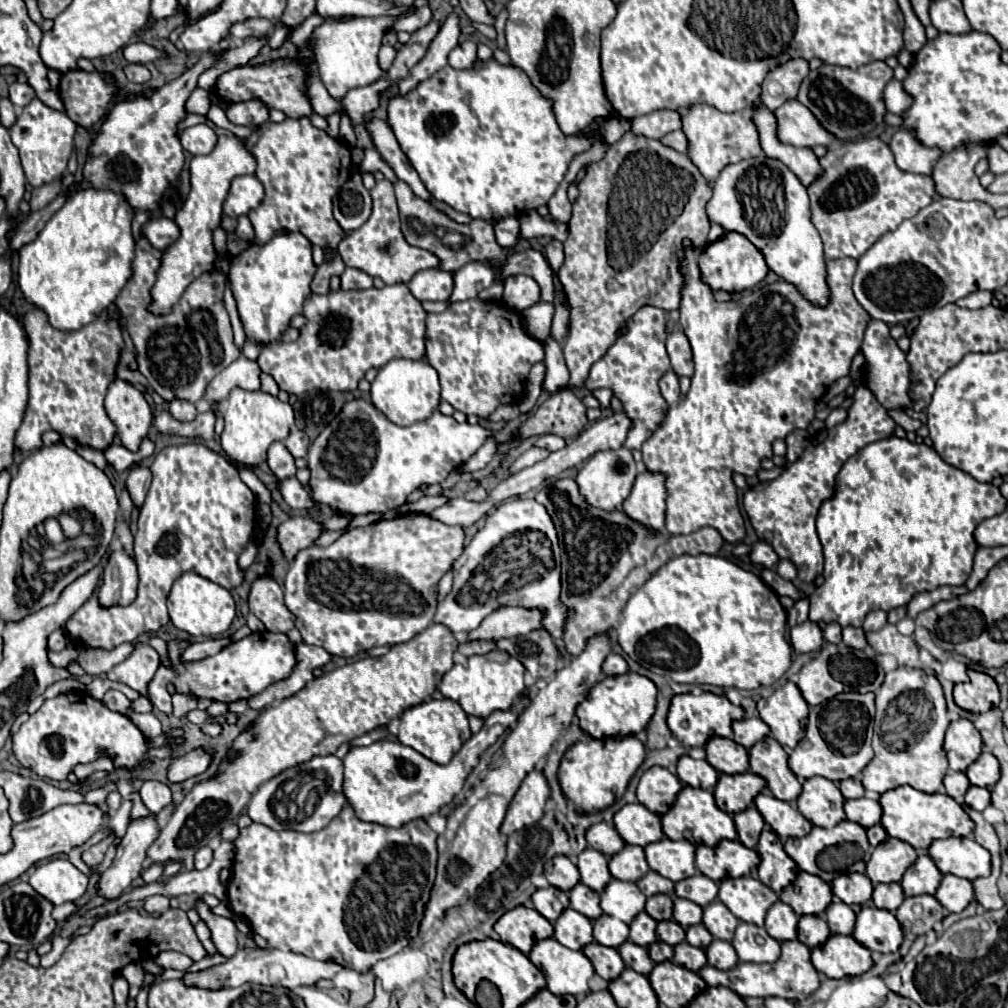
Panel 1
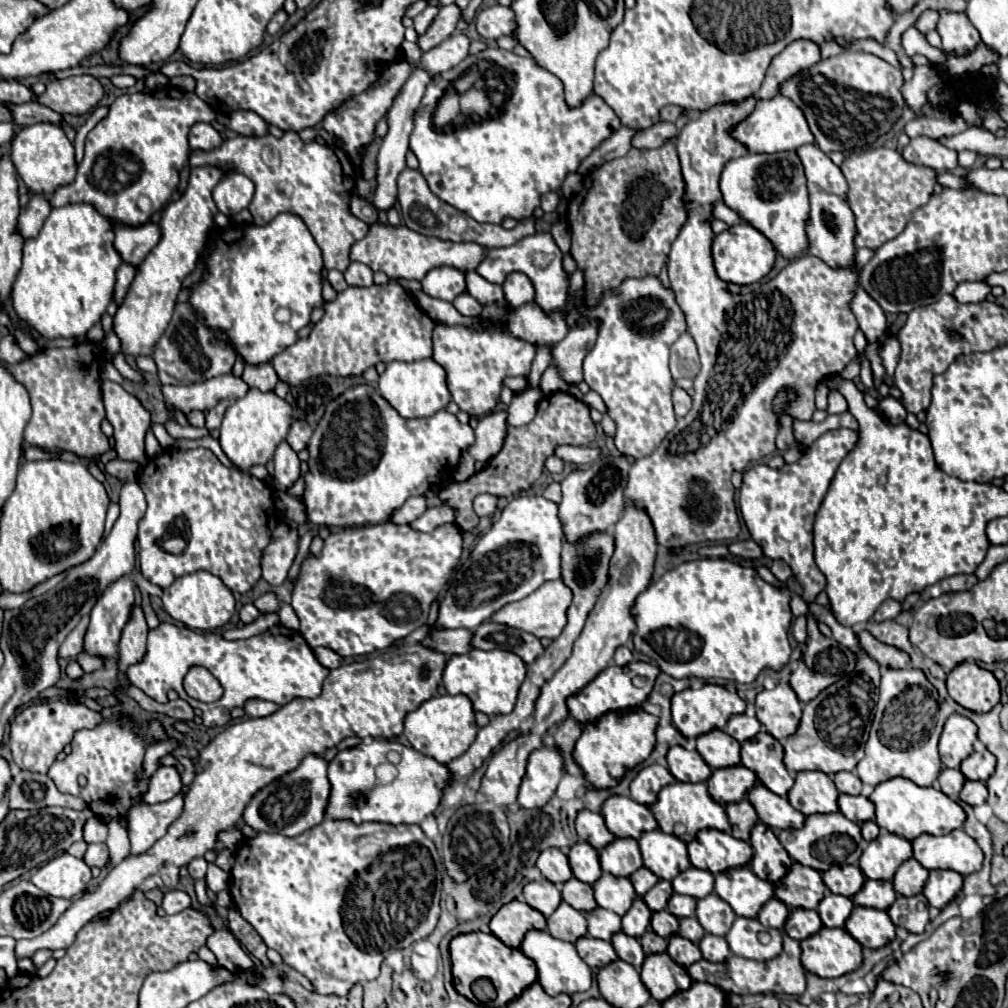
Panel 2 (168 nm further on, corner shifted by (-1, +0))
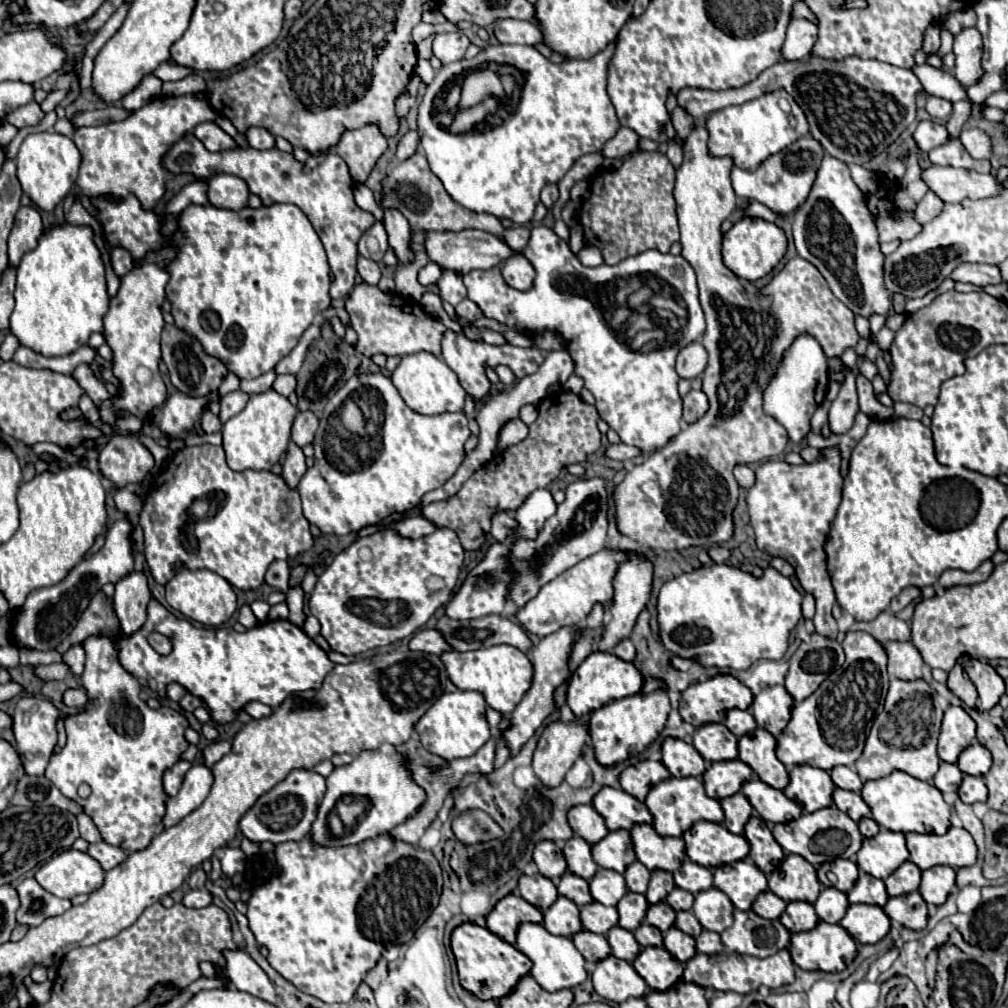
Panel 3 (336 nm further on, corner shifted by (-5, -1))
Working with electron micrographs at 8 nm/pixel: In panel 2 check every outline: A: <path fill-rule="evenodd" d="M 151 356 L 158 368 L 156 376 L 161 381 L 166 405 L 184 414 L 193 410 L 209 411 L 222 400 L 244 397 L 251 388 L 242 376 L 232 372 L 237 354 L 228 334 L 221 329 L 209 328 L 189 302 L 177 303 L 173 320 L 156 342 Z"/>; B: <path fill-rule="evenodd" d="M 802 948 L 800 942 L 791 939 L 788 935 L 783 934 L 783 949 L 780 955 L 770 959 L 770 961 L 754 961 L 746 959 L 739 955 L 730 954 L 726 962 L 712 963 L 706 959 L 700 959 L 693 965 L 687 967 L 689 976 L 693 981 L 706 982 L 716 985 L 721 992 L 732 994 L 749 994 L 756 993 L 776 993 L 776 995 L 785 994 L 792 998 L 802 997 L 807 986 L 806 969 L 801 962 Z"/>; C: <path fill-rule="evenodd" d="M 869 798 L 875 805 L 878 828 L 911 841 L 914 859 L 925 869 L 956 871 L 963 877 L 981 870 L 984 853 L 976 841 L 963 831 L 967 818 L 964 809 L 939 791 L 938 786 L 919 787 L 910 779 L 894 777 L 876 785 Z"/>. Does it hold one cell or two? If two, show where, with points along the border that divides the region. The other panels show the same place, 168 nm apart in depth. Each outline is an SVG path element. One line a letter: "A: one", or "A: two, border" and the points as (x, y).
A: two, border (231, 372), (190, 384), (174, 385), (164, 383), (162, 385)
B: one
C: two, border (962, 829), (956, 828), (940, 835), (920, 834), (911, 842)

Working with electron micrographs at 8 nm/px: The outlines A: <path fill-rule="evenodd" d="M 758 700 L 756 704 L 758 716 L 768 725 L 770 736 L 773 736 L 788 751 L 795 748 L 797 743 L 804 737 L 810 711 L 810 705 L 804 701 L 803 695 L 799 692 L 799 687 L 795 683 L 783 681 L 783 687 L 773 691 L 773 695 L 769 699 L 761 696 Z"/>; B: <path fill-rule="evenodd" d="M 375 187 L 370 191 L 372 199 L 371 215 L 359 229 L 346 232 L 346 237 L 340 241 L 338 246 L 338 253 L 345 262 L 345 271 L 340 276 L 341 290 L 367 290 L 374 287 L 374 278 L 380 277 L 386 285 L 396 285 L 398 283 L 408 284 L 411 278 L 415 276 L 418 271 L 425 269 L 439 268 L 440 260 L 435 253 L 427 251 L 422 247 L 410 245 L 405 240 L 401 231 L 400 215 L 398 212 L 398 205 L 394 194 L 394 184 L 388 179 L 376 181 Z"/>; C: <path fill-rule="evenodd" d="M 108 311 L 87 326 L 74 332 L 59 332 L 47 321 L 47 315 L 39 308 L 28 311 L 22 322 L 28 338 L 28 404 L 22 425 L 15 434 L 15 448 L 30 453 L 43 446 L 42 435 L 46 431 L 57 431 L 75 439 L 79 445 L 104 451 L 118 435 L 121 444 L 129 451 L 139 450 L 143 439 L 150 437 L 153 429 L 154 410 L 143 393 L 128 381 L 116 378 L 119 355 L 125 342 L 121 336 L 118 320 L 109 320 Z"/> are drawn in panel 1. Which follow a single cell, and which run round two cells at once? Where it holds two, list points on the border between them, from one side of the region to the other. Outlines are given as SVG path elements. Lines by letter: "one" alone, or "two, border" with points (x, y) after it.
A: one
B: two, border (346, 267), (361, 268), (373, 278)
C: two, border (116, 378), (106, 388), (103, 400), (104, 411), (116, 429), (116, 434)

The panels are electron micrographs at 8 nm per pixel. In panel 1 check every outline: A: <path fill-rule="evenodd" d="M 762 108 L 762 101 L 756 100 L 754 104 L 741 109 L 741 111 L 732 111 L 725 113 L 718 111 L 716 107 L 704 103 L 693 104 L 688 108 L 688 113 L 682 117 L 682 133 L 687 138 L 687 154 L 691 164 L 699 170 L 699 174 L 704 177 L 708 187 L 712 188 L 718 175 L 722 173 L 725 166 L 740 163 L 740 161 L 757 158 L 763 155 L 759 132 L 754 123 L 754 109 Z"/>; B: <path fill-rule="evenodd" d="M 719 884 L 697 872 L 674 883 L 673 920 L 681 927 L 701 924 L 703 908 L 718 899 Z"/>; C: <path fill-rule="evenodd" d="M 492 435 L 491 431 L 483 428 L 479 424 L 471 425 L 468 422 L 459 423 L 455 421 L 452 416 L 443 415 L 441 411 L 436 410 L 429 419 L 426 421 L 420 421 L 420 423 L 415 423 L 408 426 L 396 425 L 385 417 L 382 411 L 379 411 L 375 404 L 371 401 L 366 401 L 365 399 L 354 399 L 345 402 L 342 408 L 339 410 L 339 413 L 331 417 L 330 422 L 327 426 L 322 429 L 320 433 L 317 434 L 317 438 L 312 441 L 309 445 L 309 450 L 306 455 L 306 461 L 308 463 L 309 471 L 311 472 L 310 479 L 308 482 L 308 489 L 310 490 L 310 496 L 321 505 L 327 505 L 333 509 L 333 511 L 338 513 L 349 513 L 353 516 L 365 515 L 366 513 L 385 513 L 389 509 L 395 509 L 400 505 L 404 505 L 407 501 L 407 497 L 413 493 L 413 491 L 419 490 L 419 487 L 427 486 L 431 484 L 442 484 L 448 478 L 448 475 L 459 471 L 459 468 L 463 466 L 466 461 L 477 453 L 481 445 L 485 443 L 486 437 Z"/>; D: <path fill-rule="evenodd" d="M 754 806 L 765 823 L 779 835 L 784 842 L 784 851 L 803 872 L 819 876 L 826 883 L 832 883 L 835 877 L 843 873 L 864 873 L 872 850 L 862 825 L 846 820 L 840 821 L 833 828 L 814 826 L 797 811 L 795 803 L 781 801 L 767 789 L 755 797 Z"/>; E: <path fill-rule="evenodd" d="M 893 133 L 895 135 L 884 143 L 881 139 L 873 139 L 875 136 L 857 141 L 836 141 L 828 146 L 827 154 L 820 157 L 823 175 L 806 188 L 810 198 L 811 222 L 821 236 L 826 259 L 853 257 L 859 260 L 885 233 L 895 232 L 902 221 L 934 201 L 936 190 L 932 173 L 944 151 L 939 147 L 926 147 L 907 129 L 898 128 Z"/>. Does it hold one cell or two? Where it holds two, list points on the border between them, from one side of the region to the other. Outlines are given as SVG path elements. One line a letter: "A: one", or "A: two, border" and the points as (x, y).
A: one
B: two, border (674, 896), (688, 898), (702, 908)
C: one
D: two, border (813, 825), (803, 836), (788, 837), (783, 841)
E: two, border (888, 141), (887, 143), (894, 161), (901, 169), (931, 175)

